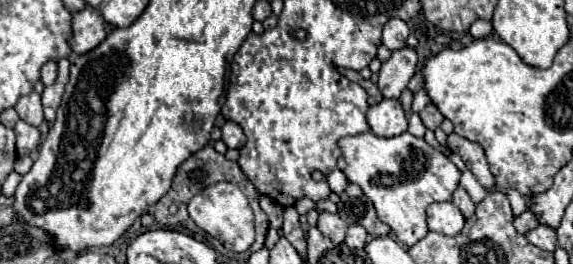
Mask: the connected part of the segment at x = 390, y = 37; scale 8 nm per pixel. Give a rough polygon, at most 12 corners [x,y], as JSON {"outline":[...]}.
{"outline":[[401,19],[383,27],[383,45],[391,51],[407,45],[409,27]]}

